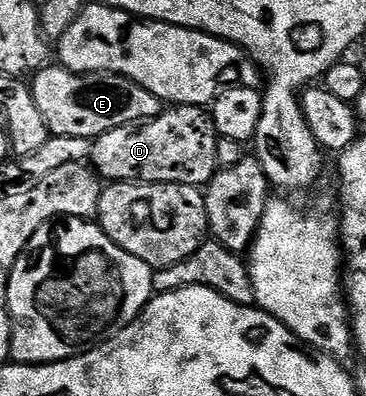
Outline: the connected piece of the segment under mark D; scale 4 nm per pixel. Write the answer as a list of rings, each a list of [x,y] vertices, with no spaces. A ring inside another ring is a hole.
[[[172,106],[156,119],[121,125],[98,135],[91,144],[92,167],[111,183],[176,183],[202,188],[220,170],[221,136],[202,107]]]

